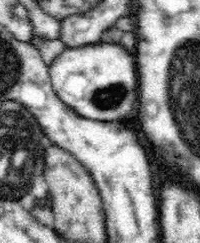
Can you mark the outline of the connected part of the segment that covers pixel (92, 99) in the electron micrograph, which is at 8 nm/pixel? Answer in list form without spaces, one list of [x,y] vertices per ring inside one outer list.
[[[93,42],[66,48],[49,65],[48,72],[57,96],[81,117],[115,122],[138,107],[140,93],[135,55],[119,43]]]

